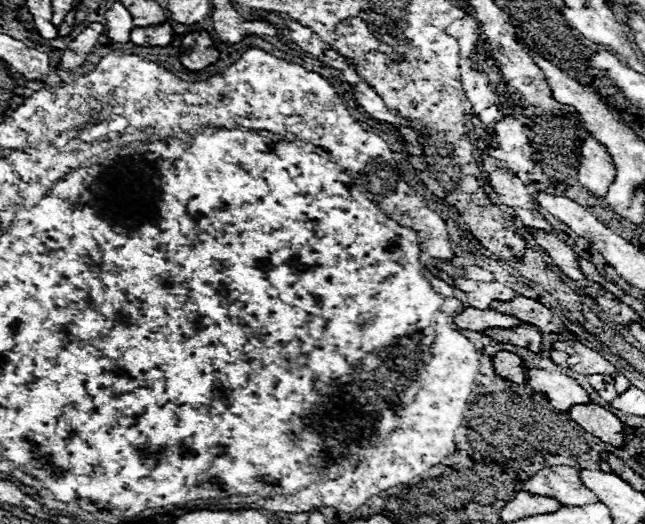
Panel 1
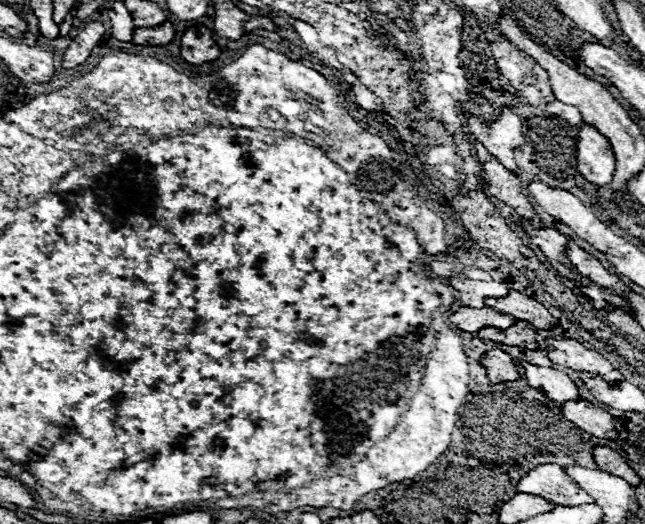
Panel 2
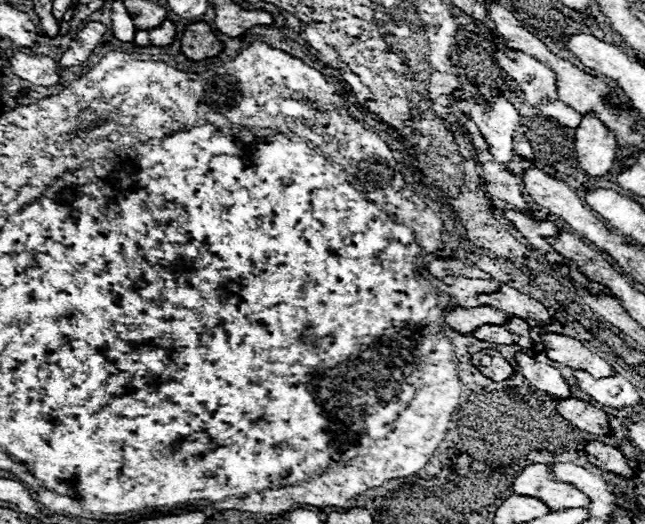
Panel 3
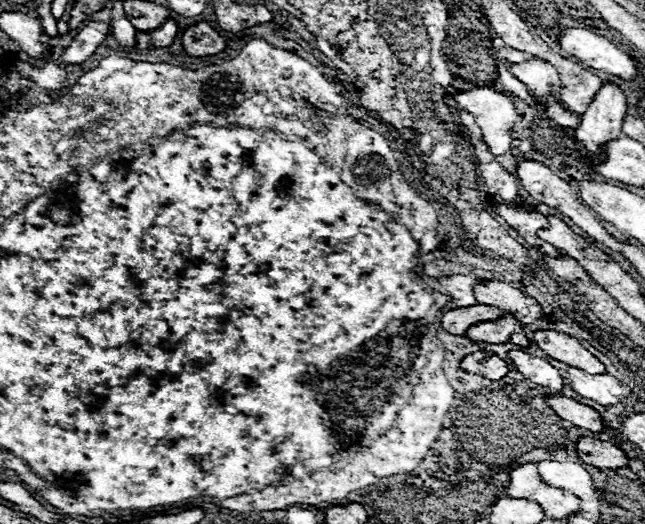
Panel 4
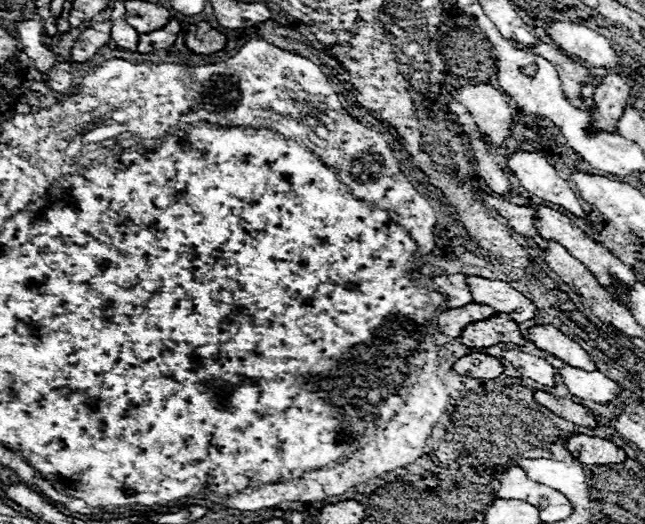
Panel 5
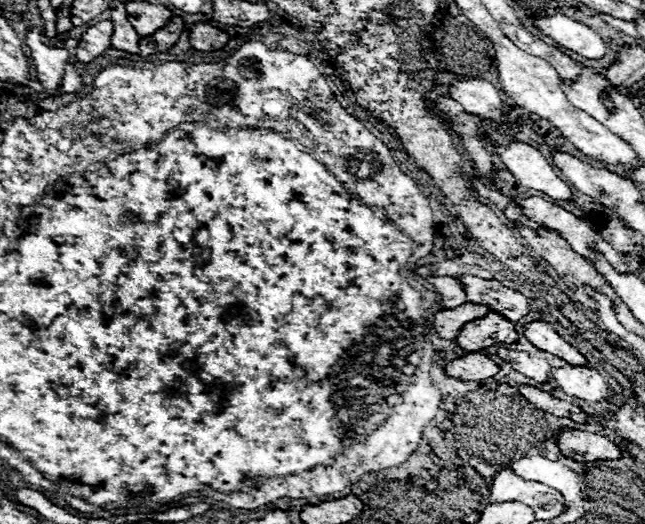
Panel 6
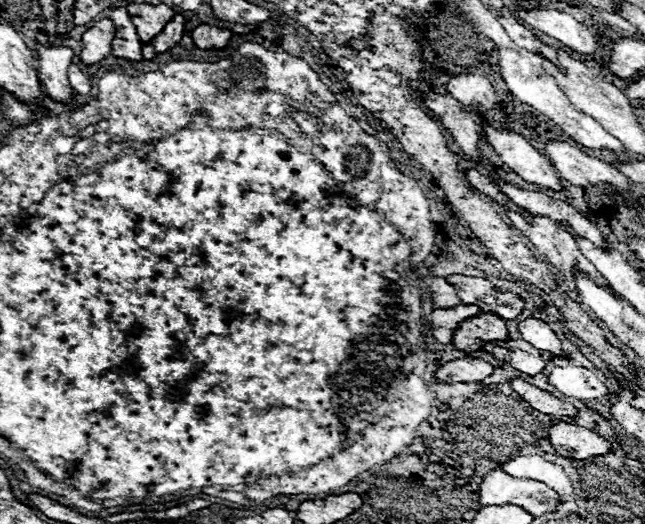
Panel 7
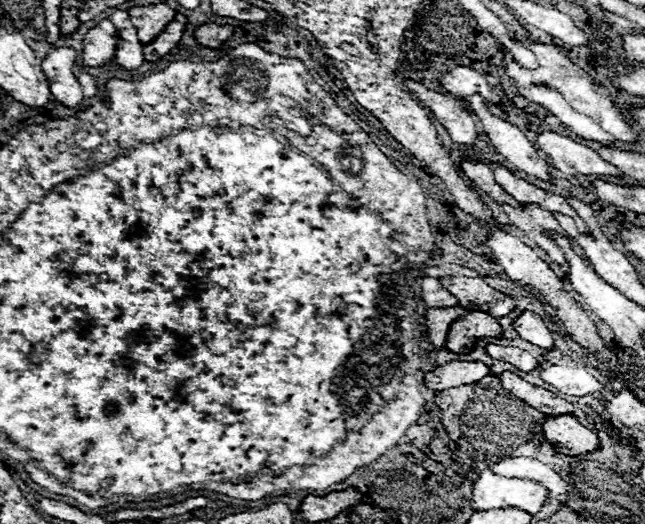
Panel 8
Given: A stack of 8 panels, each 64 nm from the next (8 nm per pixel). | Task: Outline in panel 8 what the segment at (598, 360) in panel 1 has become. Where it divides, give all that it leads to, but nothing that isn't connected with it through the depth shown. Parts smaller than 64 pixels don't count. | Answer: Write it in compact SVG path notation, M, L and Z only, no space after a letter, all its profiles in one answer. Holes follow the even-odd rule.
M524 310L512 322L512 328L518 332L520 338L524 338L524 340L528 340L528 342L532 342L536 346L542 346L542 348L552 348L554 346L550 330L544 326L544 322L534 312Z

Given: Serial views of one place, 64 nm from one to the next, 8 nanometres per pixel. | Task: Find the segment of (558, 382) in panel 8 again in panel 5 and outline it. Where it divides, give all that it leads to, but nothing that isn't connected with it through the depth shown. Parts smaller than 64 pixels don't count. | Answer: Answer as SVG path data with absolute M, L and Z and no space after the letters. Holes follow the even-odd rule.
M566 364L556 374L562 378L562 382L566 384L570 394L574 394L578 398L584 398L584 400L598 402L598 404L606 404L622 392L622 388L616 382L608 380L598 370L586 372L586 370L580 370L580 368L574 368L574 366Z

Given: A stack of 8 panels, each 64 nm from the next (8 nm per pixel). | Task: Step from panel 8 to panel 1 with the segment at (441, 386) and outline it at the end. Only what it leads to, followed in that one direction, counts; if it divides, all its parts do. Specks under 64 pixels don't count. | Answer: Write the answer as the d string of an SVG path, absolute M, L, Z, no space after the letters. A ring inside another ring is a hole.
M496 352L492 356L492 366L494 366L494 372L504 378L504 380L510 380L510 382L526 382L526 370L522 366L522 360L512 354L512 352Z

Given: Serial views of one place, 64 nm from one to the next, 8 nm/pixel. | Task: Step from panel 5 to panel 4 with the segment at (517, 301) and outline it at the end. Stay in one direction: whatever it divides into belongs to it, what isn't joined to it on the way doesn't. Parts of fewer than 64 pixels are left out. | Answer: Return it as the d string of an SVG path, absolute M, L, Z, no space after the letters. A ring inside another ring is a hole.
M486 280L486 282L476 284L474 296L478 304L496 306L504 310L506 314L514 316L520 324L530 324L542 316L542 308L538 306L534 298L522 294L520 290L500 280Z

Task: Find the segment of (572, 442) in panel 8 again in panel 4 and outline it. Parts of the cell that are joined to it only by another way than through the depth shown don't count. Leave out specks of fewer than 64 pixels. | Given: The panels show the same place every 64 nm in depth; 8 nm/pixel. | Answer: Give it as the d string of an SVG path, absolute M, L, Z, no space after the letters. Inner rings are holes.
M582 436L576 442L576 448L578 448L580 460L596 468L622 468L628 464L626 454L618 446L598 438Z

